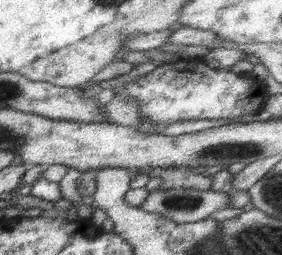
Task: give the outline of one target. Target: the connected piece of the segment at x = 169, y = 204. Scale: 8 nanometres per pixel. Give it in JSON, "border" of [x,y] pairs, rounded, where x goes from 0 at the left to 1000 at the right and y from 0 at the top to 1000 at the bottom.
{"border":[[[610,737],[525,761],[521,784],[489,816],[521,835],[571,843],[613,871],[699,871],[777,824],[819,816],[812,761],[748,741]]]}

